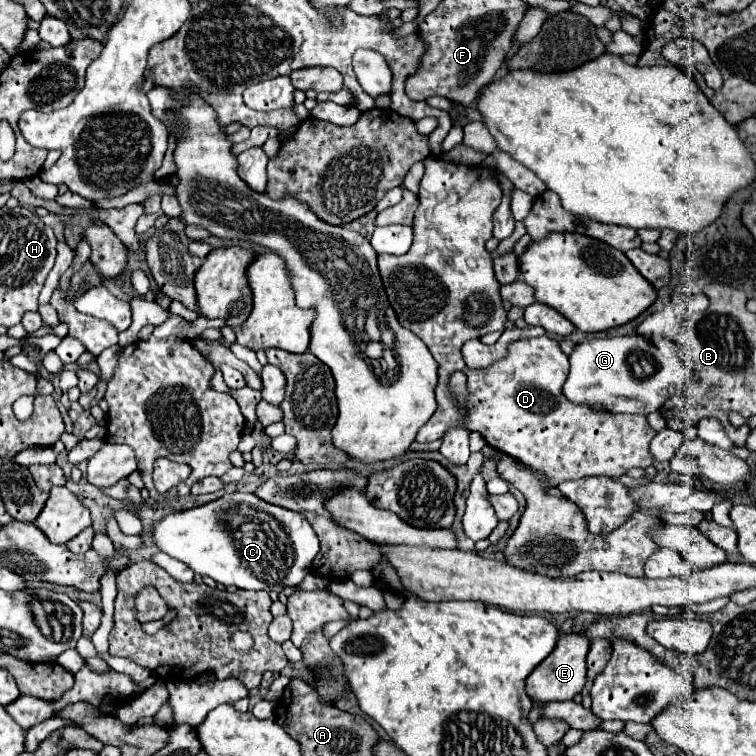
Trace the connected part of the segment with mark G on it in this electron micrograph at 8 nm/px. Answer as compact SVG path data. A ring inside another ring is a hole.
M605 337L579 343L569 355L569 375L563 393L571 403L589 405L609 413L649 415L675 395L677 383L687 381L689 369L677 359L663 355L651 341L631 337Z

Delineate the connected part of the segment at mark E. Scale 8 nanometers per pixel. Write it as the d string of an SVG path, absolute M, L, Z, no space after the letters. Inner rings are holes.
M567 633L561 635L555 649L551 651L551 657L543 661L543 665L537 665L533 673L527 677L527 695L533 697L533 701L567 701L573 699L585 685L585 655L589 651L589 639L581 633Z

